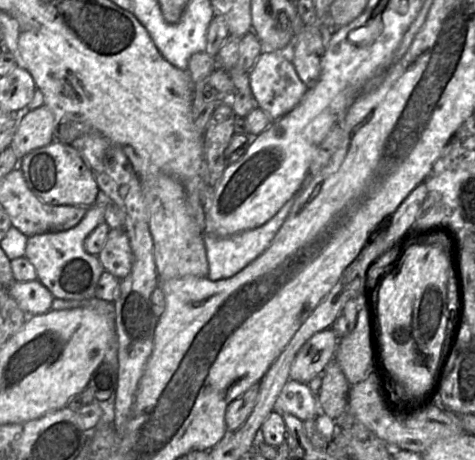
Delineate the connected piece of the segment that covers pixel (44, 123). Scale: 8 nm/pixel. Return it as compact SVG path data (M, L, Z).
M41 107L20 114L17 129L10 143L17 158L52 143L54 116L51 110Z

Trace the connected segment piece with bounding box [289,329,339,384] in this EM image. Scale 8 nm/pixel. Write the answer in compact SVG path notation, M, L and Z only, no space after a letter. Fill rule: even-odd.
M332 329L314 334L298 351L290 368L290 379L308 384L315 376L322 374L335 356L338 341L339 337Z

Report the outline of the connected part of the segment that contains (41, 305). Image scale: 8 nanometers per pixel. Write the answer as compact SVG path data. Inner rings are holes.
M37 279L27 282L15 281L6 288L27 316L48 312L55 299L52 293Z

